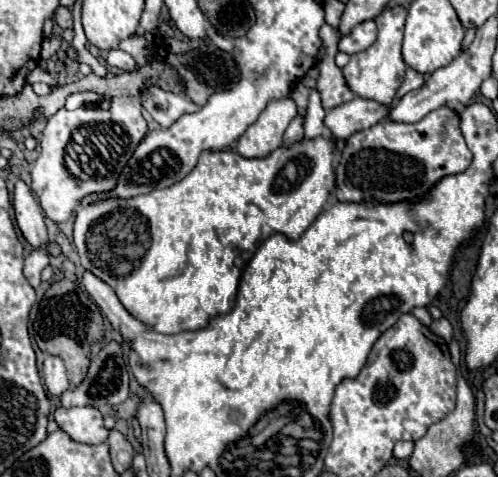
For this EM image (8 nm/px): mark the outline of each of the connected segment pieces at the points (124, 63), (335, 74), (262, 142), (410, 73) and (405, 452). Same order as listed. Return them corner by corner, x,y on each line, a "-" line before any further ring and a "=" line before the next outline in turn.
110,49
108,55
106,55
106,61
108,61
108,65
124,69
124,71
134,71
136,69
136,61
122,49
=
322,25
320,39
322,39
320,57
318,57
320,77
316,83
316,91
320,93
322,107
332,109
332,107
338,107
346,101
352,101
356,95
348,89
348,85
342,77
342,71
336,67
335,56
338,52
337,43
340,39
338,31
330,25
=
290,97
270,101
268,107
260,113
258,121
238,139
238,153
248,159
266,157
272,153
272,149
282,145
282,135
294,117
296,105
=
408,69
404,81
402,81
400,89
398,89
398,97
402,97
402,95
408,93
408,91
414,91
414,89
422,87
422,83
424,83
424,75
418,73
418,71
414,71
414,69
=
398,441
398,443
394,445
392,455
394,455
396,459
408,459
408,457
412,455
412,449
414,449
414,443
412,443
412,441

